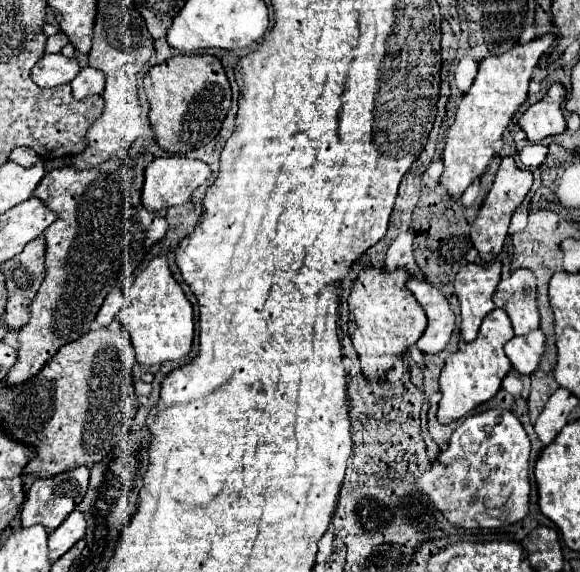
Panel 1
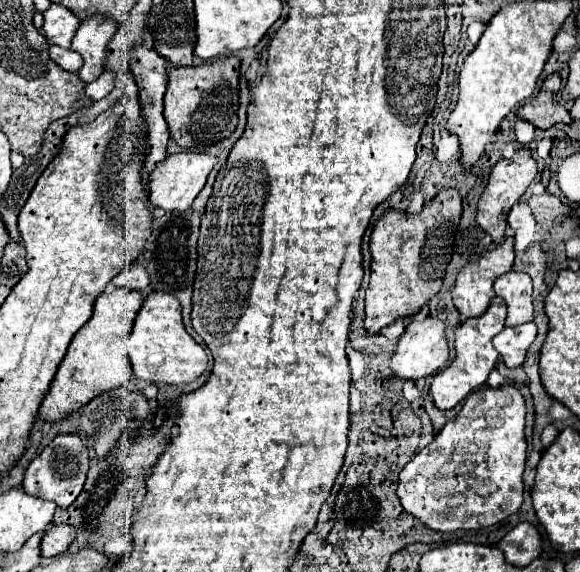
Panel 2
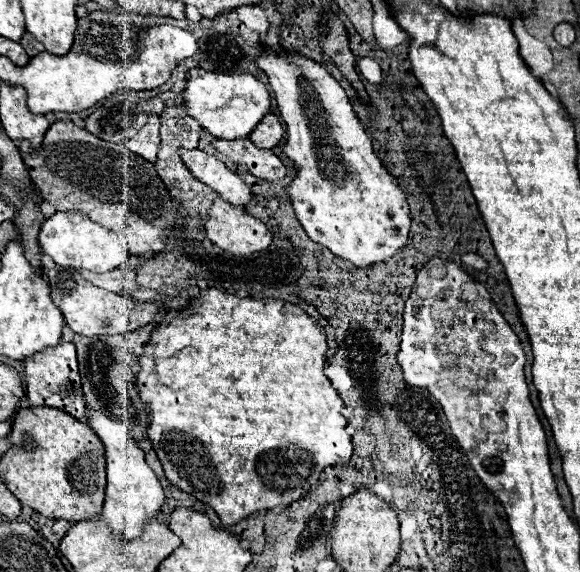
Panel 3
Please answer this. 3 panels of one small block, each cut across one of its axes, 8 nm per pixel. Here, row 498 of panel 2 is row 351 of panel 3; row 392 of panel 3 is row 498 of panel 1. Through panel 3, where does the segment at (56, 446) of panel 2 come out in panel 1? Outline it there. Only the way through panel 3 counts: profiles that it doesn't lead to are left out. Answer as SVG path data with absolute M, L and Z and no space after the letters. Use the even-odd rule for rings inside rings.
M86 466L82 468L74 468L66 474L58 474L54 478L46 478L46 480L36 480L32 484L32 488L28 490L28 496L26 496L26 502L22 506L22 524L28 528L28 526L34 526L34 524L40 524L44 526L48 532L56 530L66 518L68 514L82 502L84 494L86 494L86 488L88 488L88 476L90 476L90 470Z

